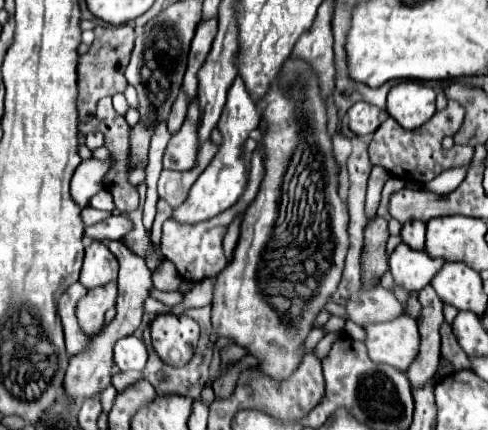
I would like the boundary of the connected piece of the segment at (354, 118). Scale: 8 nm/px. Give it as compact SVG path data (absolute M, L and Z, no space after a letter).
M363 101L355 103L347 113L349 115L349 129L359 137L375 133L375 129L381 125L379 113L381 113L381 109L371 103L363 103Z

